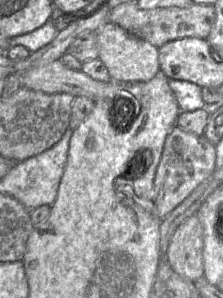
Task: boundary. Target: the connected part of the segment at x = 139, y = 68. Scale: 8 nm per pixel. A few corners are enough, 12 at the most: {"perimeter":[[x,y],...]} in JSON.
{"perimeter":[[107,21],[98,58],[117,83],[149,81],[159,48]]}

